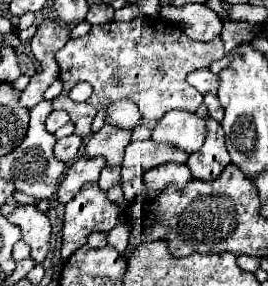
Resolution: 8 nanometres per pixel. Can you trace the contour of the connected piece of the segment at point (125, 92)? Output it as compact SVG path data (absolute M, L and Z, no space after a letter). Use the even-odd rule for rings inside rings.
M137 16L131 22L107 22L101 26L91 26L89 34L81 36L81 38L73 38L67 42L65 48L61 48L57 52L57 64L59 64L59 78L63 82L63 92L53 98L53 108L55 110L65 110L71 120L75 122L75 134L81 138L87 138L91 134L91 122L95 118L95 114L99 110L103 110L107 104L129 98L135 104L139 104L141 112L143 112L143 124L151 124L149 128L153 128L153 124L157 124L169 110L189 110L195 112L203 100L203 96L193 90L187 84L187 74L197 70L197 68L207 68L213 60L221 60L223 58L223 40L213 38L209 42L193 42L187 34L181 34L181 30L169 26L165 20L153 20L153 18L145 18L141 22L141 16ZM77 82L89 82L93 86L93 96L87 102L73 102L71 98L67 98L67 92L77 84Z

